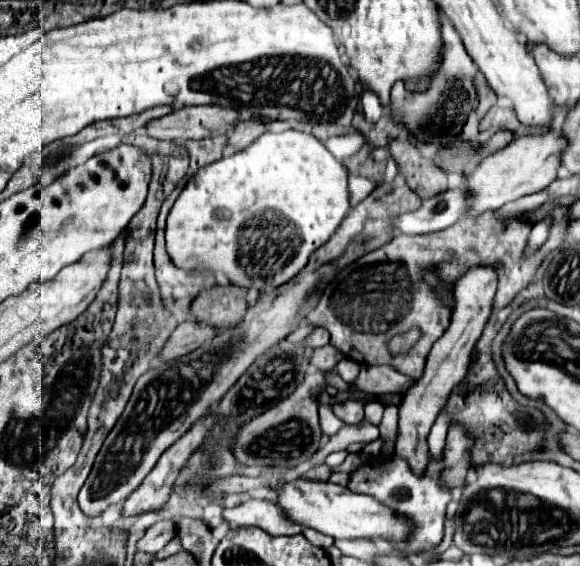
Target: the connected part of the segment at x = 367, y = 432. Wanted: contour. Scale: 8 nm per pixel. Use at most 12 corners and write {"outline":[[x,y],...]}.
{"outline":[[372,423],[346,425],[322,445],[310,465],[318,467],[332,451],[380,437]]}

